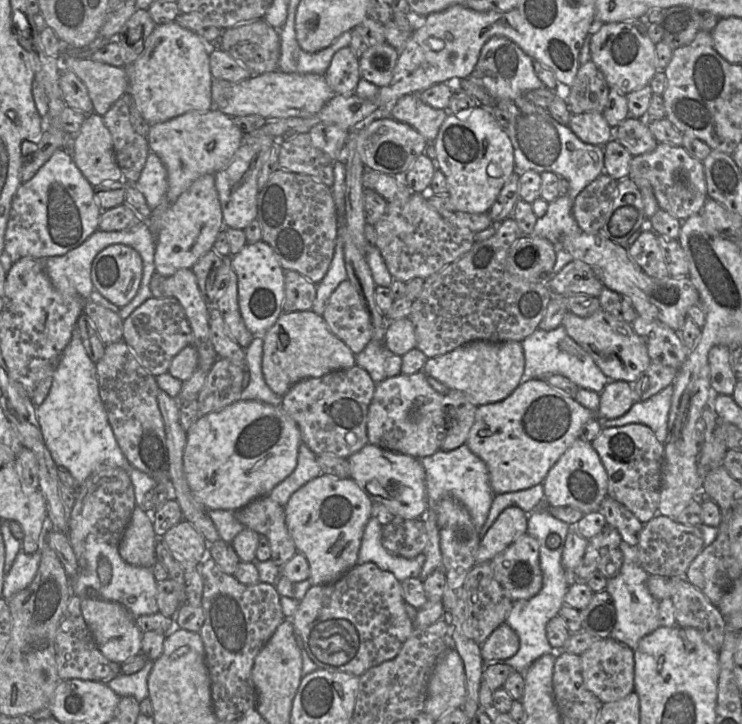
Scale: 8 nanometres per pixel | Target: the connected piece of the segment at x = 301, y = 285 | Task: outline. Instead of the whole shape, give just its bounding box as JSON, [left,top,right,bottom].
[283,270,316,311]

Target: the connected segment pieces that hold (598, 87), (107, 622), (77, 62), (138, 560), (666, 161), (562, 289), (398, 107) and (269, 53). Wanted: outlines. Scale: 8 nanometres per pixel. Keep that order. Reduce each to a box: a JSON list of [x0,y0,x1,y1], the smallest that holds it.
[[566,60,610,114],[81,598,142,664],[60,56,128,116],[118,506,157,568],[628,143,708,221],[548,259,604,297],[390,93,448,143],[218,19,280,75]]

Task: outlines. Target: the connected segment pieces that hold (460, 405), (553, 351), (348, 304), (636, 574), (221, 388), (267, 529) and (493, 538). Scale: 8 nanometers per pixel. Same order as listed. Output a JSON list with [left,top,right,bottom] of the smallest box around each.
[[440,390,477,451],[521,325,612,393],[323,279,373,355],[605,541,659,651],[197,358,245,417],[231,495,298,567],[475,507,528,564]]

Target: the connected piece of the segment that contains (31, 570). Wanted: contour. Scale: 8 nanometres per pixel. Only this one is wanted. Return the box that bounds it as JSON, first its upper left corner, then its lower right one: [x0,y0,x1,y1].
[2,550,41,598]

